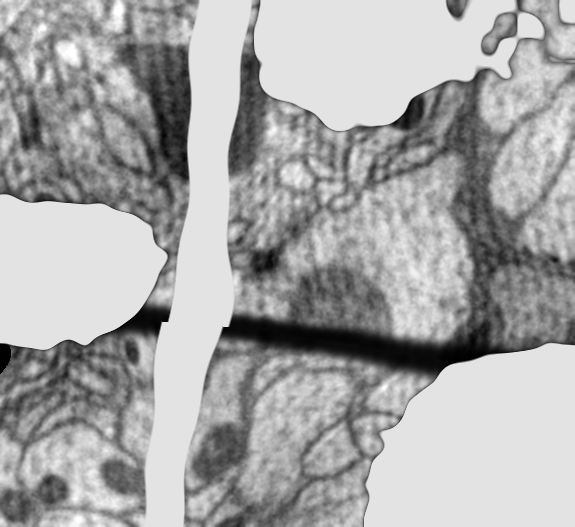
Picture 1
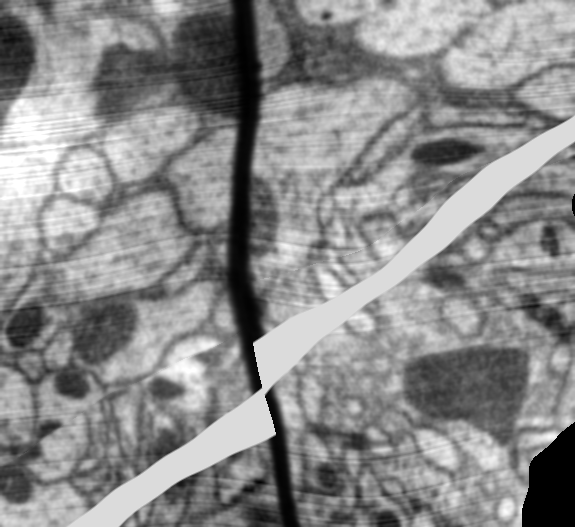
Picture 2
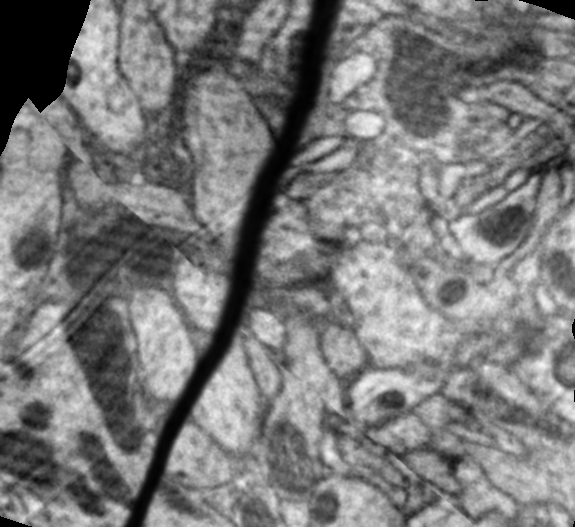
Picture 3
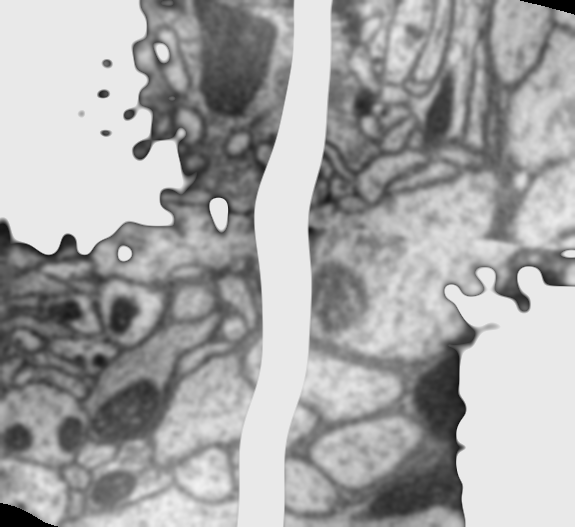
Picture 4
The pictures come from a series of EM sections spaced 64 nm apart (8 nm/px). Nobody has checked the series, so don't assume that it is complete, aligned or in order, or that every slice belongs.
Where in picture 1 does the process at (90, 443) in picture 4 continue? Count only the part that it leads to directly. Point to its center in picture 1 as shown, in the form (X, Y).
(297, 409)

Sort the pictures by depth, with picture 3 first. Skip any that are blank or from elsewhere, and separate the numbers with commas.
3, 4, 2, 1

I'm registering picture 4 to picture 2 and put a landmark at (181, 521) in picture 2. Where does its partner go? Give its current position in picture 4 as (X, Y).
(11, 295)

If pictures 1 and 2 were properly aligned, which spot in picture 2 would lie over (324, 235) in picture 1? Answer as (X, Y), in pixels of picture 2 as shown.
(303, 227)

